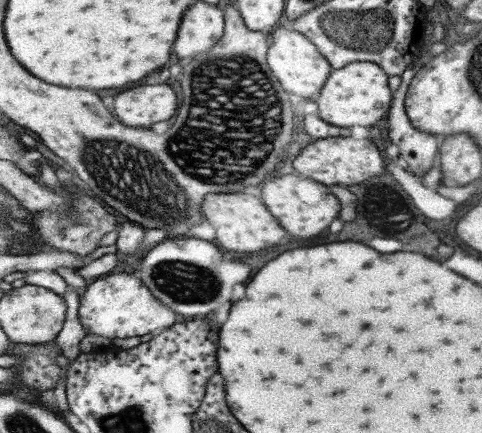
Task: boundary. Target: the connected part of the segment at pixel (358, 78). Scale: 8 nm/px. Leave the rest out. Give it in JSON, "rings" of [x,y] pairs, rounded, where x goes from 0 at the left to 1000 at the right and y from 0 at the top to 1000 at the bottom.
{"rings":[[[734,141],[710,159],[691,159],[666,219],[651,231],[660,242],[658,261],[680,284],[710,293],[774,293],[805,266],[813,242],[815,210],[805,176],[793,152],[768,141]]]}

